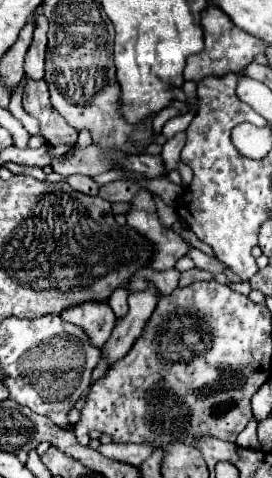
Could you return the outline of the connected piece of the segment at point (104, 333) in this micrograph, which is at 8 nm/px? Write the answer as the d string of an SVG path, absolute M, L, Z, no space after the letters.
M95 300L69 306L59 316L65 322L83 326L87 330L87 334L91 334L91 342L95 342L95 346L99 346L99 348L109 340L111 330L117 320L107 302L95 302Z

